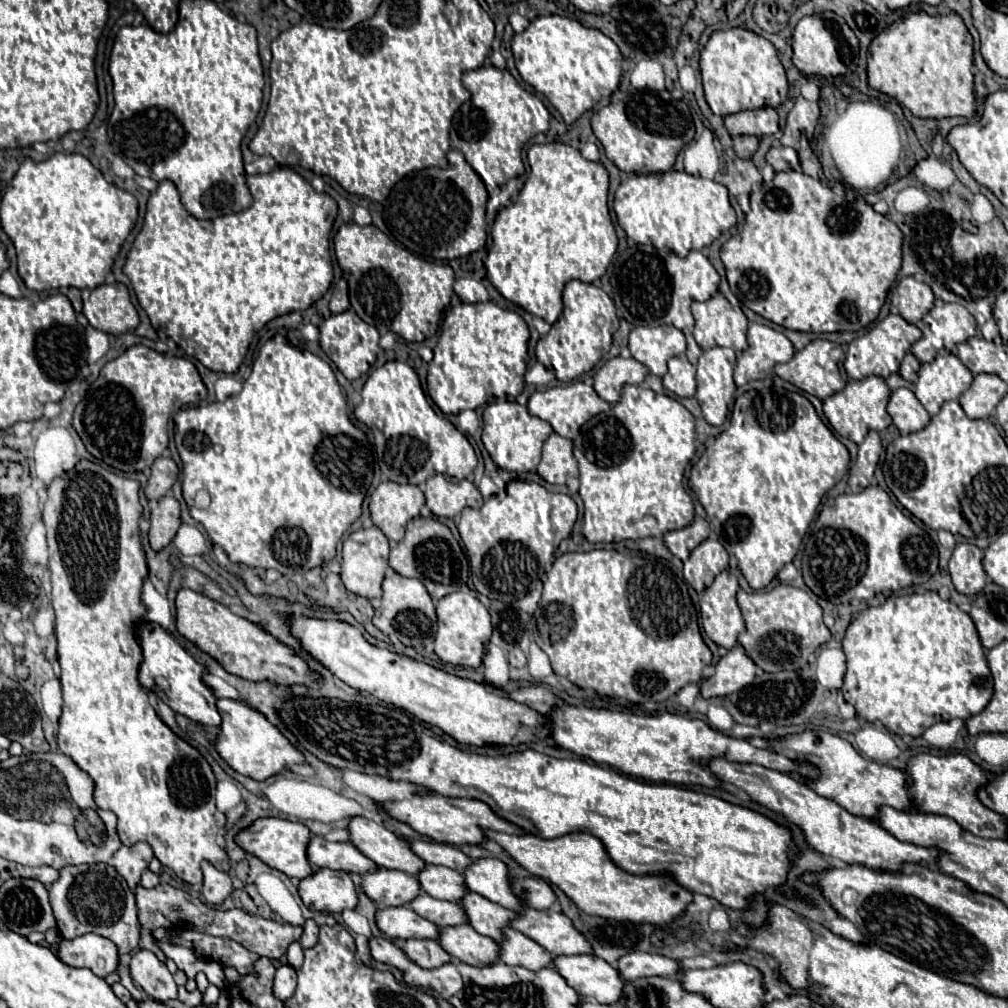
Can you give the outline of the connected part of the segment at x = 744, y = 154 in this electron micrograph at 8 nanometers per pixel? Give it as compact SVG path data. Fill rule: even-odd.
M752 135L734 137L734 151L740 159L750 159L752 153L758 149L758 139Z

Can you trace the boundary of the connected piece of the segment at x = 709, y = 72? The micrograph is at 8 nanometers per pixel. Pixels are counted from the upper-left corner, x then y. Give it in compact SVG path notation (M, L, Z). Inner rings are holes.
M742 27L714 31L700 53L700 75L714 115L726 117L746 109L778 107L788 95L788 81L774 45Z

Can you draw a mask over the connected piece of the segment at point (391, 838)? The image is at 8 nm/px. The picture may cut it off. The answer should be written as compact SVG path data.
M356 817L350 821L348 831L352 835L352 843L378 867L404 871L408 875L418 875L426 867L426 861L412 851L408 841L380 823Z

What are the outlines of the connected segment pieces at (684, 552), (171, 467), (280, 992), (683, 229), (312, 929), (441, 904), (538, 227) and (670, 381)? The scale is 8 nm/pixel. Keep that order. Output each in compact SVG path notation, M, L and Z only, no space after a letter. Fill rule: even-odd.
M694 519L688 527L664 535L664 543L672 555L686 561L690 551L710 537L710 525L704 519Z
M158 457L152 465L152 473L150 473L148 485L144 489L144 495L148 499L160 499L172 489L176 479L178 479L176 463L168 457Z
M284 963L276 969L276 977L274 977L274 993L276 997L280 997L282 1001L286 1001L294 989L296 989L296 969L290 963Z
M666 171L652 175L634 175L620 183L614 195L614 211L620 227L636 243L652 243L658 249L670 249L686 257L692 249L708 247L736 223L736 213L728 201L728 189L716 181L688 175L684 171Z
M306 919L302 929L304 929L304 933L300 937L302 947L312 947L318 941L318 925L316 925L316 921L314 919Z
M422 893L416 897L416 901L410 903L410 907L424 919L436 923L438 927L456 927L456 925L468 925L468 915L464 907L452 901L440 901L434 897L428 897L428 893Z
M564 143L532 145L528 149L528 163L530 175L516 201L496 215L492 225L494 243L488 251L484 267L488 281L502 297L552 325L562 313L564 285L572 279L582 283L598 281L606 273L618 249L618 237L608 215L608 171L602 167L602 163L584 159L578 149Z
M672 357L668 361L668 373L662 377L668 391L678 397L694 397L696 393L696 367L684 357Z

